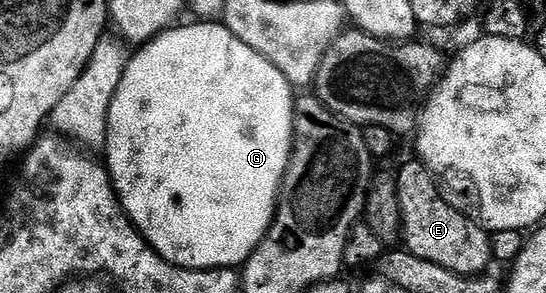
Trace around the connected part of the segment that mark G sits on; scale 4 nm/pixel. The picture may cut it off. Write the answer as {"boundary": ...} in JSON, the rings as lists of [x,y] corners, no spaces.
{"boundary":[[[193,21],[190,27],[185,25],[171,26],[168,30],[157,34],[140,48],[137,56],[130,58],[125,65],[125,72],[119,81],[119,89],[113,94],[109,106],[109,129],[103,144],[104,162],[113,187],[117,190],[117,198],[121,200],[121,208],[141,232],[145,242],[153,250],[158,251],[169,263],[177,267],[190,267],[200,271],[210,271],[212,267],[236,268],[244,264],[249,255],[257,247],[257,235],[264,238],[270,227],[265,219],[272,222],[274,217],[269,213],[269,207],[277,210],[279,197],[273,194],[273,187],[281,191],[281,182],[277,175],[284,178],[289,160],[285,157],[285,147],[293,147],[294,136],[289,133],[289,100],[295,97],[294,88],[288,77],[272,64],[267,57],[245,45],[217,21]]]}

